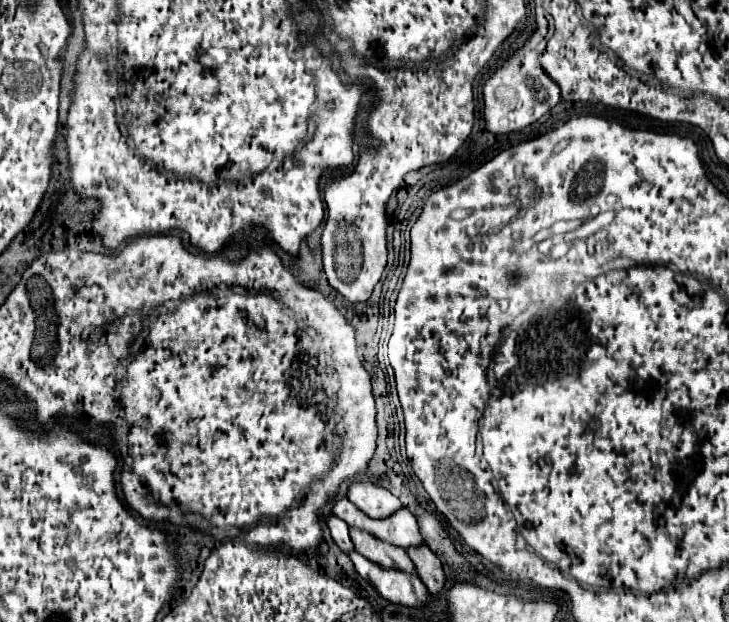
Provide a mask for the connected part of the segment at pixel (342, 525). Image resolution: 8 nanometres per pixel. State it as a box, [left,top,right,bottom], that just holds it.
[326,514,354,554]

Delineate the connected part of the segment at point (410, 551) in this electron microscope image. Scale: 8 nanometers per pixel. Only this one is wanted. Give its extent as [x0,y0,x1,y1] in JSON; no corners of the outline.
[406,544,446,596]

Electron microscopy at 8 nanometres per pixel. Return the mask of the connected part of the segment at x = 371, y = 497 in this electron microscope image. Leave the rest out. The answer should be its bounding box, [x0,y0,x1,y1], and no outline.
[348,482,402,518]

